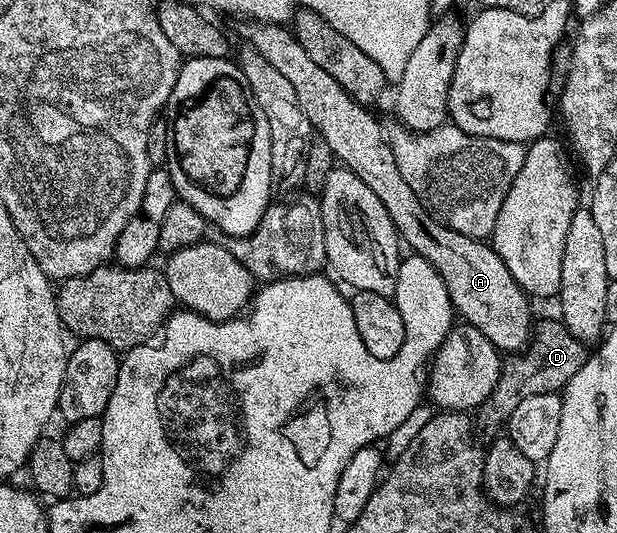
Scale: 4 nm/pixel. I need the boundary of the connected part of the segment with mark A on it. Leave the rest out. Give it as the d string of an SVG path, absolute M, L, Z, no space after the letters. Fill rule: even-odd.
M250 20L244 21L242 25L243 27L239 30L240 36L243 37L242 41L257 52L261 52L261 56L265 56L265 60L269 60L269 64L273 64L273 68L277 68L277 72L282 72L285 75L285 80L289 80L289 85L292 86L293 93L297 96L297 104L301 104L305 116L309 116L312 131L318 137L323 138L332 148L333 156L346 169L352 170L363 181L365 188L371 189L373 196L377 196L377 200L381 200L381 204L385 204L385 212L389 212L389 220L393 220L395 232L405 243L406 249L412 254L420 254L425 260L429 260L429 264L433 264L433 268L437 268L437 276L441 276L441 280L445 280L451 309L455 311L456 315L466 325L477 328L477 332L481 332L481 336L489 339L500 352L526 350L533 338L532 299L527 291L517 284L517 280L513 280L507 262L501 260L494 245L478 238L470 238L461 232L453 232L453 228L438 222L425 209L421 200L417 200L413 188L409 188L405 176L401 176L401 168L397 168L397 160L391 151L388 135L385 130L383 134L378 120L367 111L370 109L353 96L349 96L349 92L345 92L345 88L341 88L341 84L337 84L337 80L333 80L333 76L329 76L329 72L325 72L325 68L320 68L309 57L305 48L301 48L294 33L286 25Z

